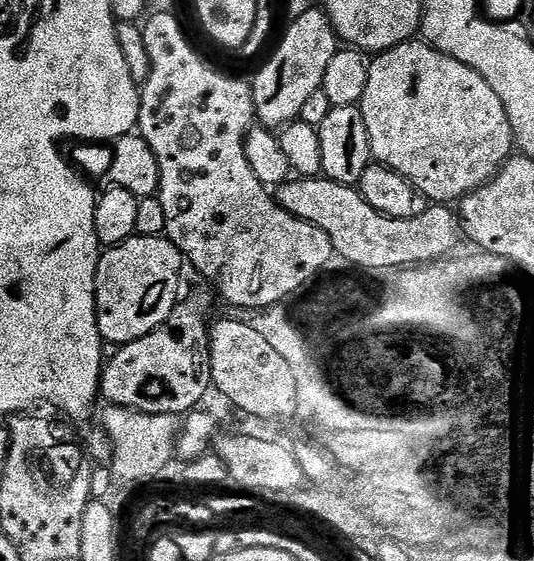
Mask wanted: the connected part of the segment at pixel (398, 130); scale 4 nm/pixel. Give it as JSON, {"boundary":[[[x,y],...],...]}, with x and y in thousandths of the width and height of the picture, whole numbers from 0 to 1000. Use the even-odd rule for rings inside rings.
{"boundary":[[[772,71],[700,98],[687,127],[691,143],[670,193],[676,207],[684,207],[697,283],[766,321],[809,362],[858,362],[918,324],[949,283],[959,280],[966,266],[964,244],[946,185],[938,185],[938,171],[916,157],[908,135],[863,114],[863,107],[833,100],[800,80],[798,73]]]}

